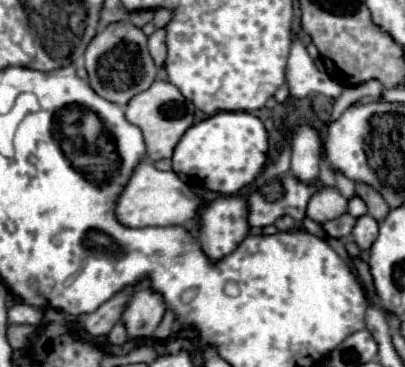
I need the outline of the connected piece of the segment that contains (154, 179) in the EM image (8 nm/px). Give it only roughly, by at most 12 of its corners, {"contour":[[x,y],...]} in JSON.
{"contour":[[141,161],[115,203],[125,227],[183,225],[203,201]]}

